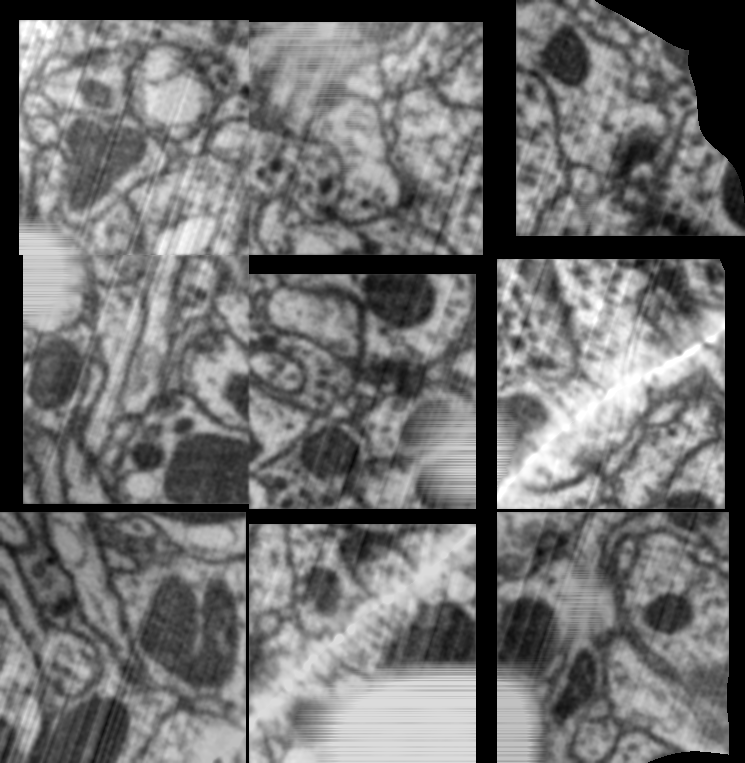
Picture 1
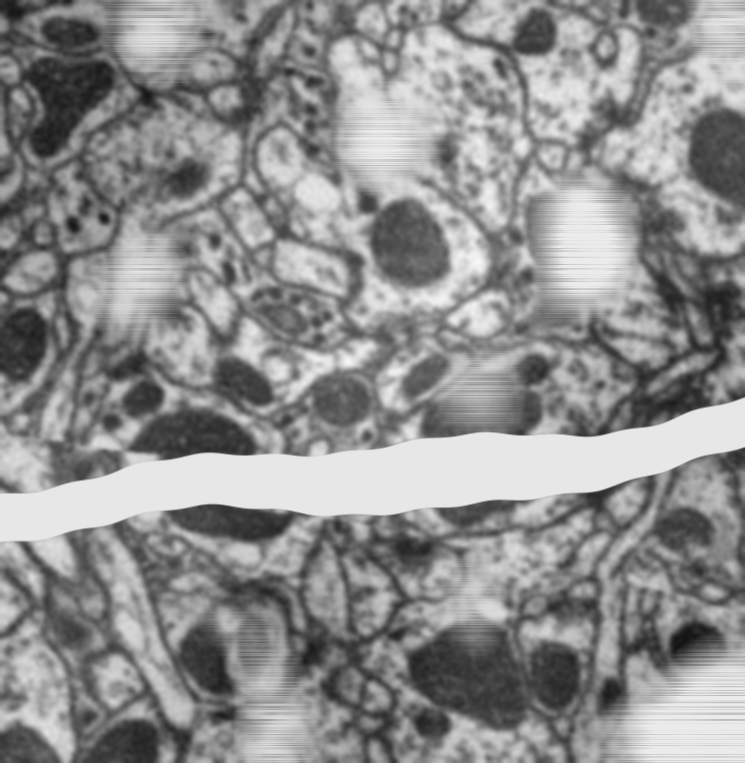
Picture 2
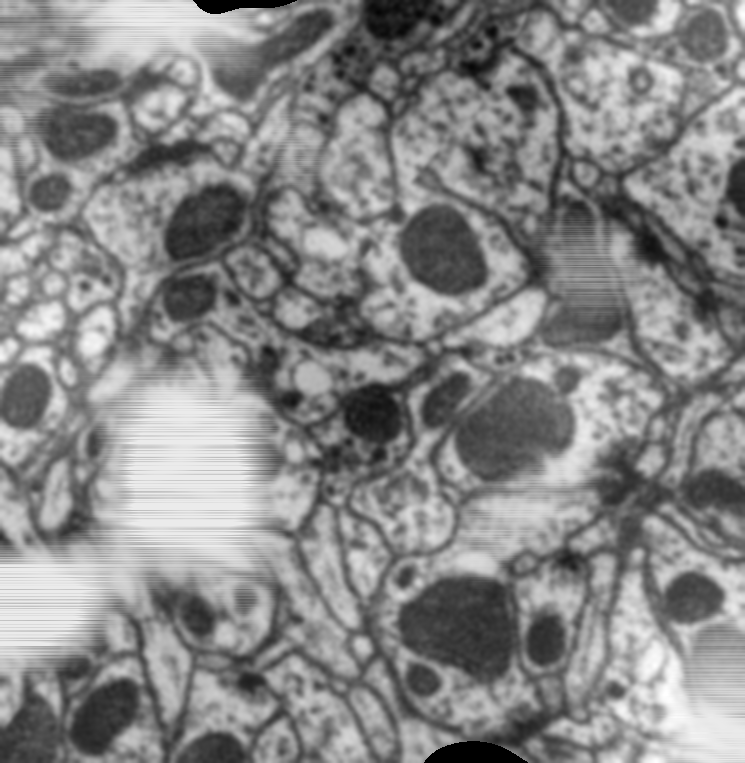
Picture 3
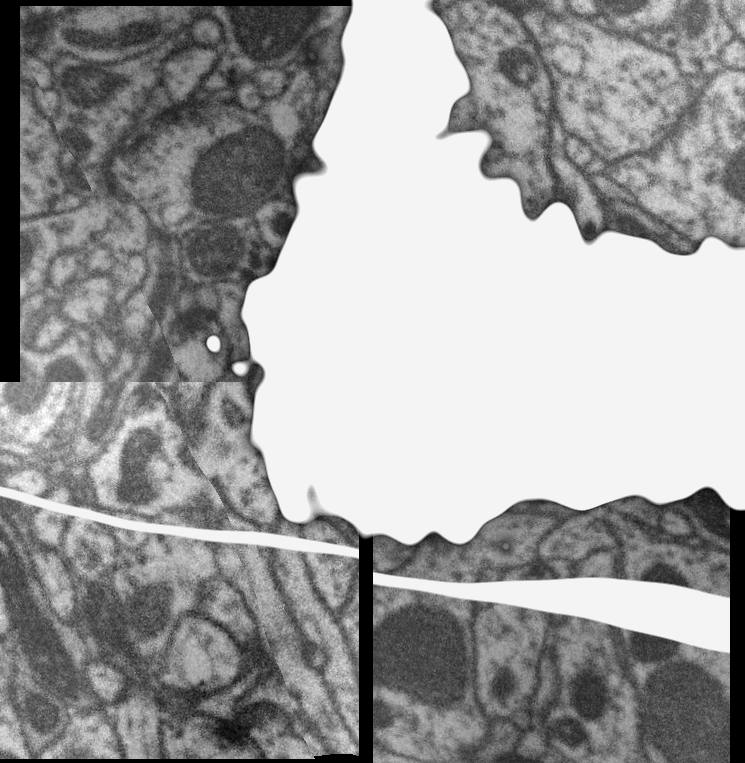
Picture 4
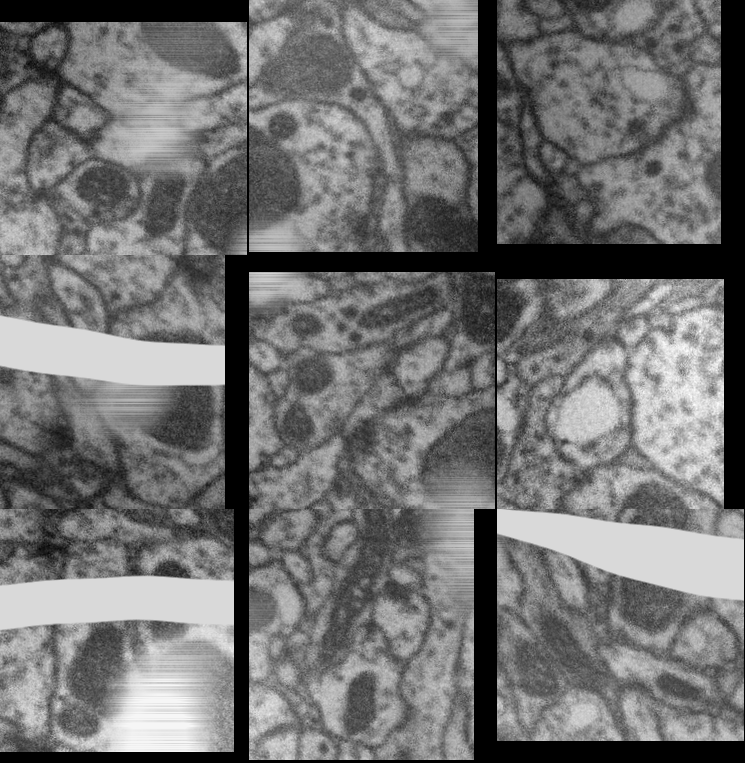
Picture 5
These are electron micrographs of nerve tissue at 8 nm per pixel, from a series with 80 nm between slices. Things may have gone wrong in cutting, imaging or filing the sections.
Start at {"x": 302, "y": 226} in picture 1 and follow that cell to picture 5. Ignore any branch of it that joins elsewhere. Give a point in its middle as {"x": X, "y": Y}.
{"x": 146, "y": 41}

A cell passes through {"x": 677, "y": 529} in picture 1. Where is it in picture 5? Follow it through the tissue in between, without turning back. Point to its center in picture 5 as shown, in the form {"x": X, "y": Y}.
{"x": 436, "y": 176}

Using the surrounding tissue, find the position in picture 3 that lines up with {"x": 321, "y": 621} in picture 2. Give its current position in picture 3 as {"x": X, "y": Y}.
{"x": 315, "y": 578}

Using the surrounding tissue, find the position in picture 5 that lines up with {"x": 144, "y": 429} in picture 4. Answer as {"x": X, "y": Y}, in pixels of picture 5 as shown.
{"x": 377, "y": 659}

